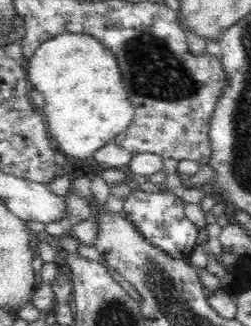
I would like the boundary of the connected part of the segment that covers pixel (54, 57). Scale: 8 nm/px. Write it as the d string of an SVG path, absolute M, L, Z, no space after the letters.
M61 33L51 37L35 50L25 65L31 86L44 95L45 105L40 112L47 116L49 136L65 155L91 159L98 149L113 142L133 121L134 107L122 84L122 73L114 53L94 37L82 33Z

